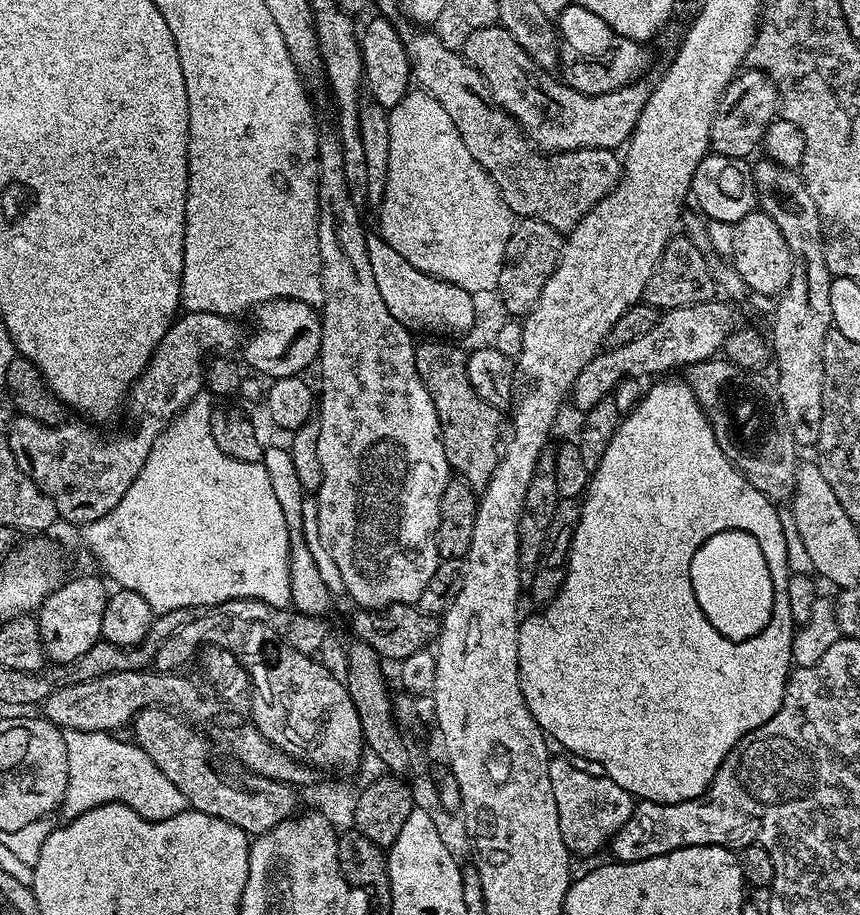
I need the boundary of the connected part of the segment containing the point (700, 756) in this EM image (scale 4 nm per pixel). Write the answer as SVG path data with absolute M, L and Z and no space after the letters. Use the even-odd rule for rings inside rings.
M664 378L656 384L652 389L650 387L643 393L643 396L637 401L635 408L631 412L627 413L621 419L620 424L616 427L616 433L614 438L610 438L610 446L606 446L606 454L602 454L602 462L598 462L598 466L591 473L587 489L582 497L582 503L580 505L580 521L576 527L576 532L572 535L572 543L566 552L566 565L568 564L568 573L564 576L564 581L560 584L560 592L558 591L553 595L552 599L547 601L545 612L540 612L537 616L521 619L520 621L520 633L518 634L518 658L520 659L520 689L524 695L524 701L526 706L530 710L530 714L538 722L538 726L544 732L545 737L557 740L562 747L565 748L568 753L573 757L579 758L581 761L593 760L594 763L600 764L599 771L605 776L609 776L611 780L618 786L622 786L622 790L626 790L637 801L649 800L655 804L677 804L678 802L686 802L687 800L693 800L698 798L712 785L712 779L714 774L722 766L722 762L730 754L732 747L743 738L747 732L752 732L756 728L760 728L770 718L774 718L774 714L782 706L784 701L784 687L788 685L788 678L790 675L790 669L793 667L792 662L792 637L794 635L794 625L792 623L792 615L790 614L790 602L786 598L786 586L788 585L789 570L788 559L786 558L786 534L784 533L785 521L780 520L780 512L777 505L766 494L762 494L751 484L747 478L744 477L729 460L728 455L722 450L722 446L716 440L714 430L710 426L710 422L706 418L706 414L700 409L700 404L696 400L695 394L693 394L691 388L687 383L681 382L680 384L676 380L668 380L672 378ZM726 530L742 530L746 534L754 534L754 538L758 541L758 546L762 546L762 558L766 558L766 567L770 570L770 578L773 582L773 594L775 610L773 616L770 618L770 622L763 628L758 635L752 636L749 640L731 640L726 638L722 634L718 634L718 630L714 630L714 626L706 618L706 614L702 614L702 606L698 606L698 598L694 596L692 590L692 583L690 582L690 562L694 558L694 554L698 550L698 546L702 546L702 542L706 542L706 538L710 538L714 534L719 532L725 532Z

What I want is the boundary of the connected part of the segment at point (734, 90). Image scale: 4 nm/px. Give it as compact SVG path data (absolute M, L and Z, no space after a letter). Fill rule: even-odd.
M741 71L736 79L728 83L728 89L724 91L716 107L710 130L711 151L717 156L729 156L739 160L751 157L751 152L761 147L765 130L777 116L778 97L774 81L764 72Z

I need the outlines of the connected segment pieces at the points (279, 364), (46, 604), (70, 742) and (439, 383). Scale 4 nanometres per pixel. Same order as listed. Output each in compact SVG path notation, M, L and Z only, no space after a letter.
M281 298L270 300L259 305L256 312L256 329L252 337L242 344L243 363L256 372L272 380L281 380L287 376L299 376L320 359L322 346L322 326L320 312L315 307L301 300Z
M84 576L81 580L69 579L60 589L44 600L38 612L40 641L44 644L44 654L49 661L57 665L79 658L90 650L90 646L101 643L102 616L106 614L106 602L110 588L103 579Z
M64 732L68 763L68 785L62 805L65 817L73 820L103 804L125 804L133 814L147 820L165 820L189 811L186 794L182 794L182 790L178 790L178 786L150 762L135 742L128 741L127 744L118 737L106 732Z
M432 338L429 344L416 344L418 374L438 410L440 441L444 443L448 467L472 489L482 490L494 474L502 451L501 409L490 407L470 386L468 358L465 349L455 348L455 343Z

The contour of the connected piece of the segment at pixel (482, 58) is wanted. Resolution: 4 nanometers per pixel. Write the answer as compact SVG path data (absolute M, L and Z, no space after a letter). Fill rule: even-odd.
M493 26L491 28L473 28L467 33L464 40L462 55L470 66L474 66L482 74L482 78L488 83L488 89L492 92L492 98L504 111L509 112L519 124L521 132L541 153L574 152L578 148L611 148L613 150L627 145L632 131L636 129L638 118L648 101L649 85L644 82L628 84L624 88L614 90L610 94L598 94L587 96L578 90L569 88L567 84L556 80L545 69L539 68L514 42L514 38L504 28Z

